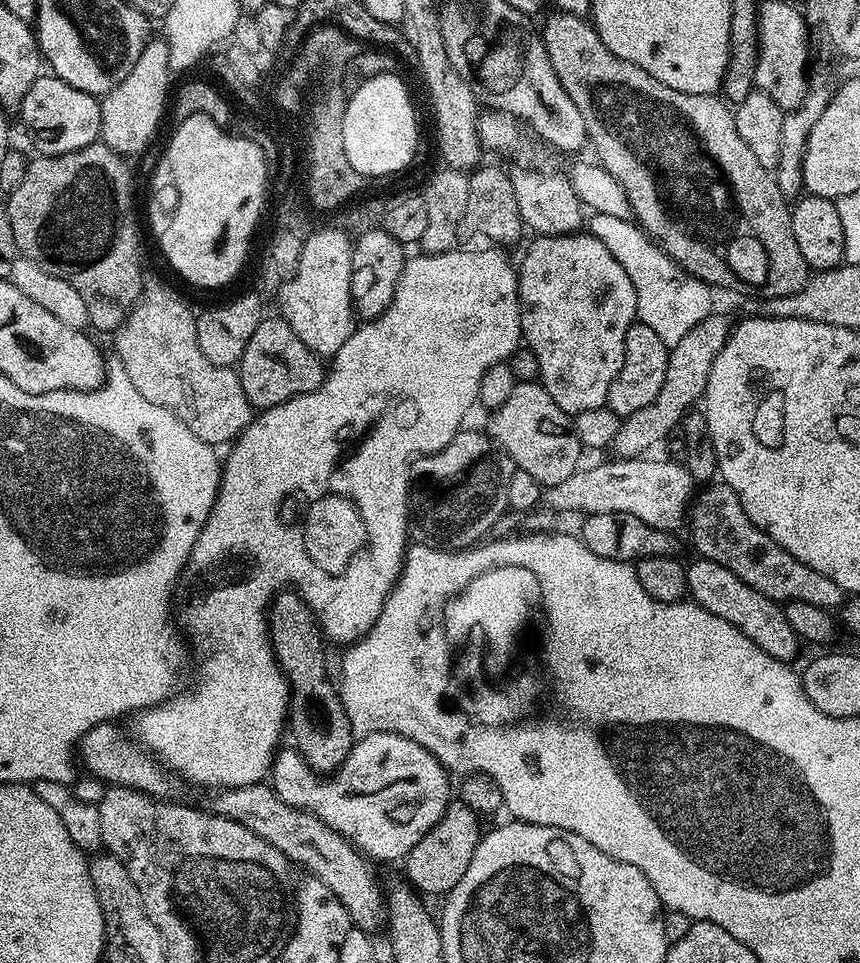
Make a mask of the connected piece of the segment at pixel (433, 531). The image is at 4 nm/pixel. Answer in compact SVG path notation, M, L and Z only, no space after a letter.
M461 430L442 450L433 456L413 459L410 472L413 477L424 476L420 485L415 485L410 496L410 536L415 543L427 548L445 550L463 550L471 548L489 535L488 531L500 520L503 512L509 511L506 490L510 487L510 478L516 473L516 465L491 436L480 432Z

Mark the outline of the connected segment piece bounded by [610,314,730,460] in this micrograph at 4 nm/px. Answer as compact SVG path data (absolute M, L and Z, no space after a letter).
M705 315L692 330L687 331L678 344L668 349L666 362L666 382L662 382L662 390L658 390L658 398L636 410L634 414L623 417L620 429L610 445L613 457L622 460L635 460L643 457L647 448L655 446L659 440L664 440L672 431L677 431L678 425L683 421L686 413L693 407L692 404L703 397L706 382L710 378L710 370L714 366L714 358L722 350L728 340L730 323L724 316Z

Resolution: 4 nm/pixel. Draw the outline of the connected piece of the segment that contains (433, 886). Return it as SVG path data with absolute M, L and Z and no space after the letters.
M459 802L449 803L442 818L438 818L436 825L426 834L422 834L422 838L418 838L418 846L414 846L404 857L402 867L408 875L407 883L425 897L447 897L454 886L462 882L462 874L466 874L470 867L470 858L474 858L474 850L480 845L482 827L480 828L479 822L481 823L478 813L474 810Z

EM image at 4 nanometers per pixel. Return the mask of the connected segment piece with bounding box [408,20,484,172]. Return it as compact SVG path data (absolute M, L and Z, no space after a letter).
M438 20L416 25L409 40L415 48L415 61L422 72L425 86L430 90L430 102L436 116L436 136L440 154L451 171L468 172L481 163L484 147L480 141L480 107L478 94L471 81L456 69L446 54L445 39L442 38Z

